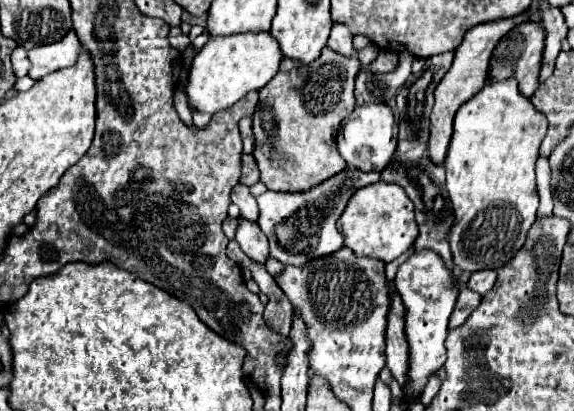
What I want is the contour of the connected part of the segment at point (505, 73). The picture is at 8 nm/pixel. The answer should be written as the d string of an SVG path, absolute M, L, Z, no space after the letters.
M523 22L519 26L515 26L511 32L507 32L499 44L495 46L493 54L491 54L491 62L489 62L489 74L487 74L487 82L497 82L497 80L507 80L513 78L519 84L519 90L523 96L531 98L533 92L537 90L539 84L539 68L541 68L541 48L545 46L545 32L541 32L541 24L539 22Z

